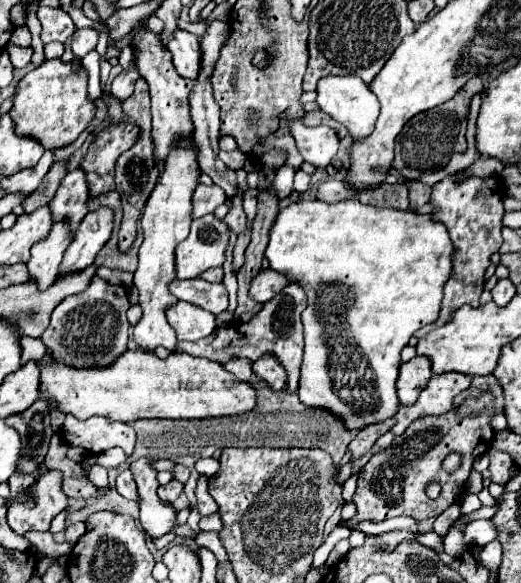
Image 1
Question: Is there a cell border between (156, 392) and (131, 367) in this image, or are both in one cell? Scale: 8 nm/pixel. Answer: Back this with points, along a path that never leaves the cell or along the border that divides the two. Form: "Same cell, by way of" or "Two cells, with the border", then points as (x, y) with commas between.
Same cell, by way of (141, 382)

